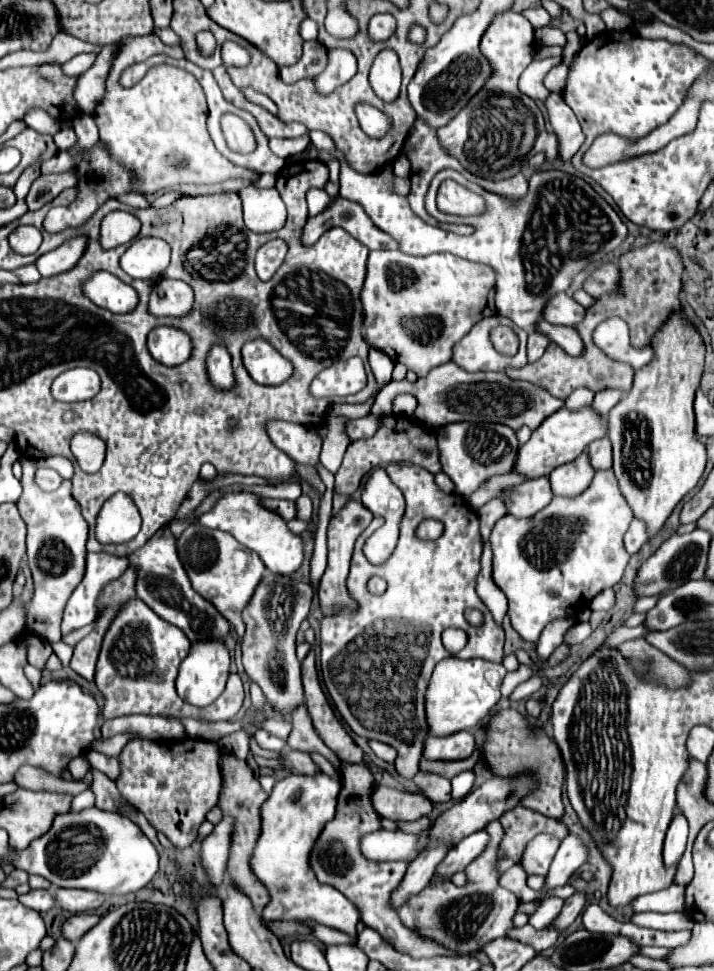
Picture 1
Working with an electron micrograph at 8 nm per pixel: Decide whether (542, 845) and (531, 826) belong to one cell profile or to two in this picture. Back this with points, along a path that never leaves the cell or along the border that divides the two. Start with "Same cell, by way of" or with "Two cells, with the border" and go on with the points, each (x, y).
Two cells, with the border (520, 863), (527, 844), (538, 835), (548, 834), (560, 841)

